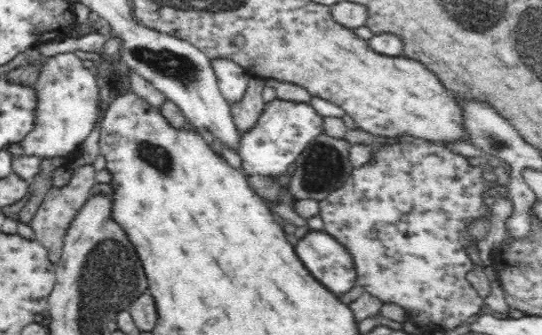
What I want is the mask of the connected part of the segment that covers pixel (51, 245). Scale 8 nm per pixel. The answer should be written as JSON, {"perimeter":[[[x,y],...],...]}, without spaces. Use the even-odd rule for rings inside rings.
{"perimeter":[[[82,165],[73,169],[72,177],[69,183],[63,187],[54,187],[45,194],[42,204],[34,213],[29,226],[34,231],[36,241],[42,244],[43,248],[48,251],[48,258],[53,263],[57,263],[61,256],[61,248],[63,246],[63,236],[66,234],[67,228],[76,216],[79,208],[88,200],[92,186],[96,183],[97,171],[93,165]]]}

